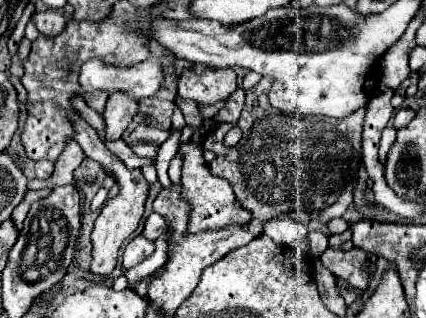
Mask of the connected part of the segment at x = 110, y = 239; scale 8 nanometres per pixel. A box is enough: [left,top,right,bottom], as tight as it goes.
[71,116,149,276]

